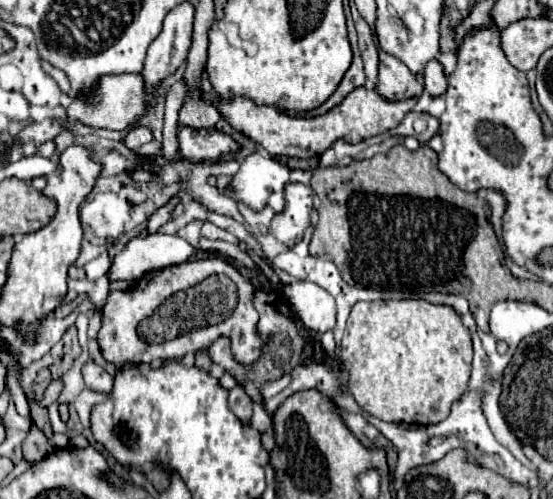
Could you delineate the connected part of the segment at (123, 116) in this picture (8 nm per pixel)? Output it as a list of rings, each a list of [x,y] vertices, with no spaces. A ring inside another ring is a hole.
[[[119,74],[119,76],[103,76],[99,80],[97,92],[93,100],[87,98],[75,98],[69,106],[67,106],[67,116],[89,124],[93,128],[109,128],[109,130],[125,130],[127,126],[135,124],[143,112],[145,112],[145,104],[149,104],[153,98],[153,94],[145,92],[145,84],[141,74]]]

